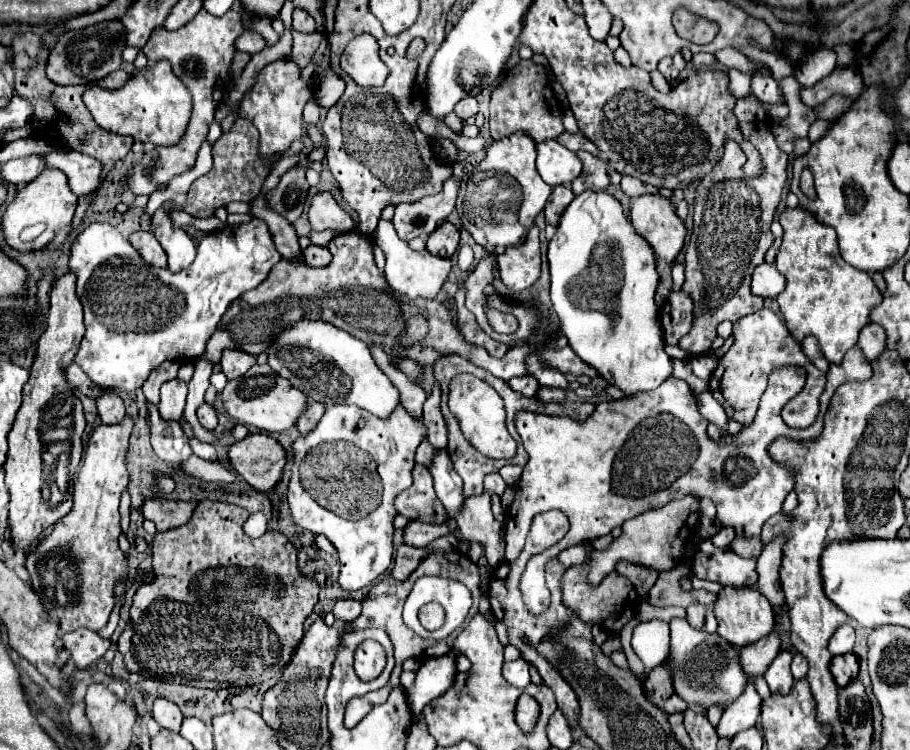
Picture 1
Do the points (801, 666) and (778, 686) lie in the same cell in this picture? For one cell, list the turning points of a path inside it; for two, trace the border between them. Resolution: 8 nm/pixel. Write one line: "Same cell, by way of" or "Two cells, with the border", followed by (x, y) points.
Two cells, with the border (794, 652), (791, 670), (793, 678), (796, 681)

